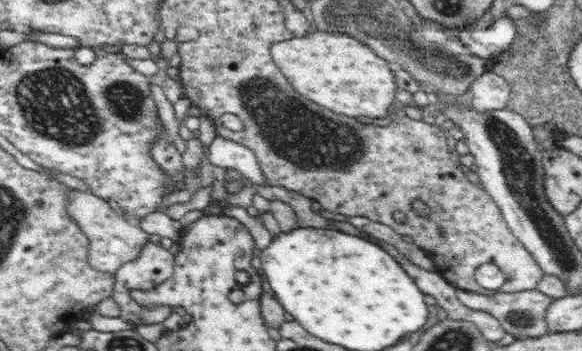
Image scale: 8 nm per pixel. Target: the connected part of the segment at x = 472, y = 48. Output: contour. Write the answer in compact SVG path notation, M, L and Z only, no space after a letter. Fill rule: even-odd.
M503 16L496 19L482 35L477 35L471 39L461 39L462 49L468 53L489 60L490 58L506 51L516 39L517 31L514 20Z

